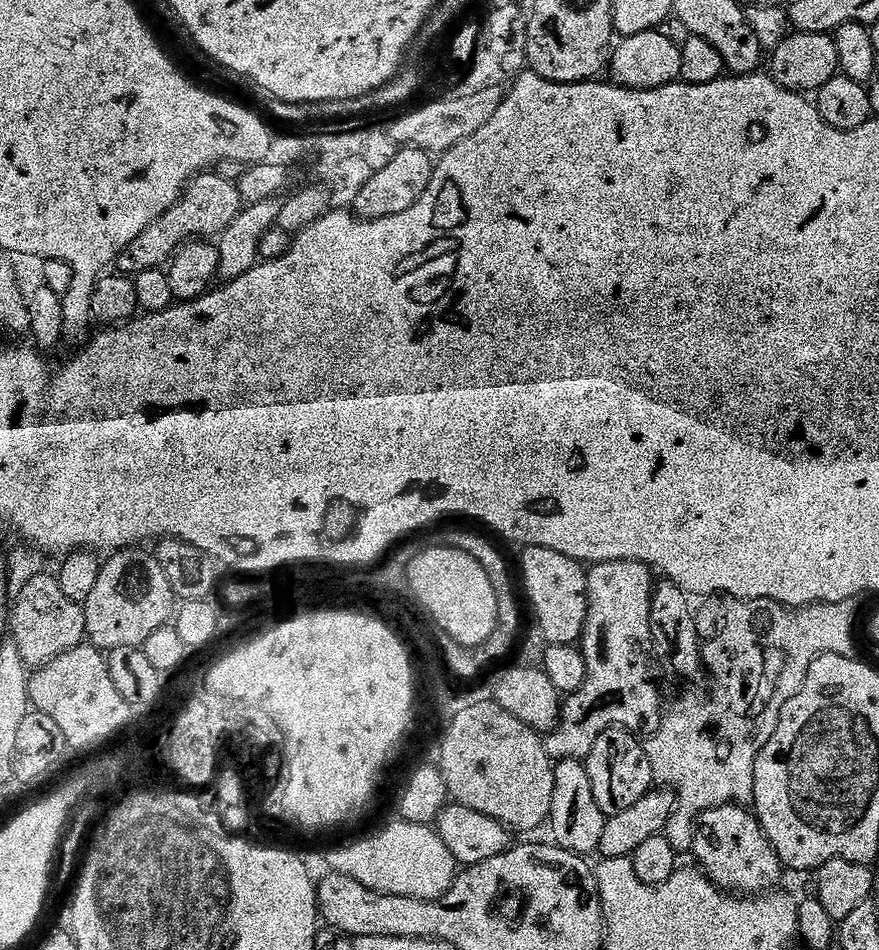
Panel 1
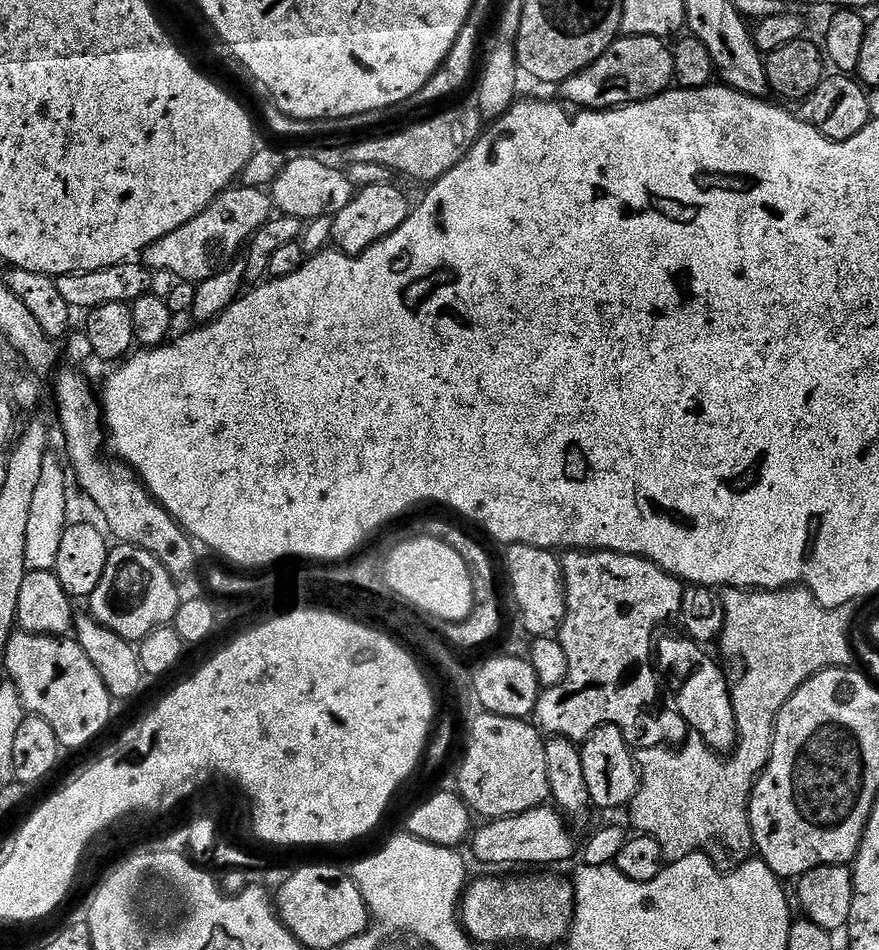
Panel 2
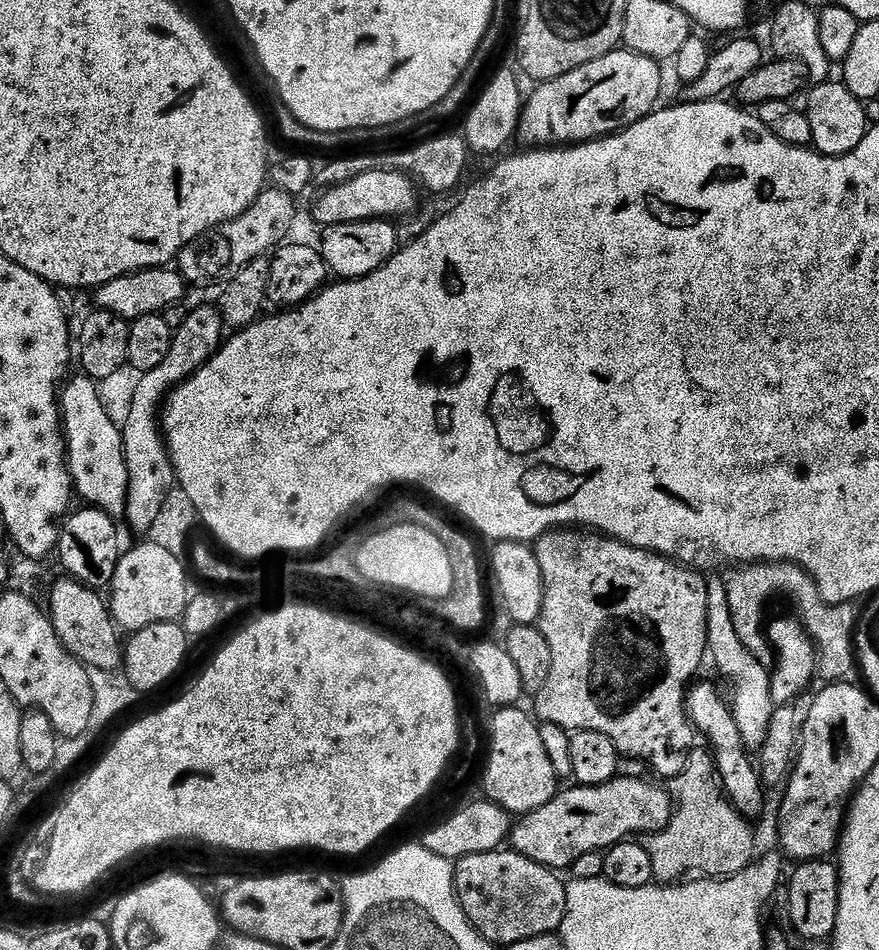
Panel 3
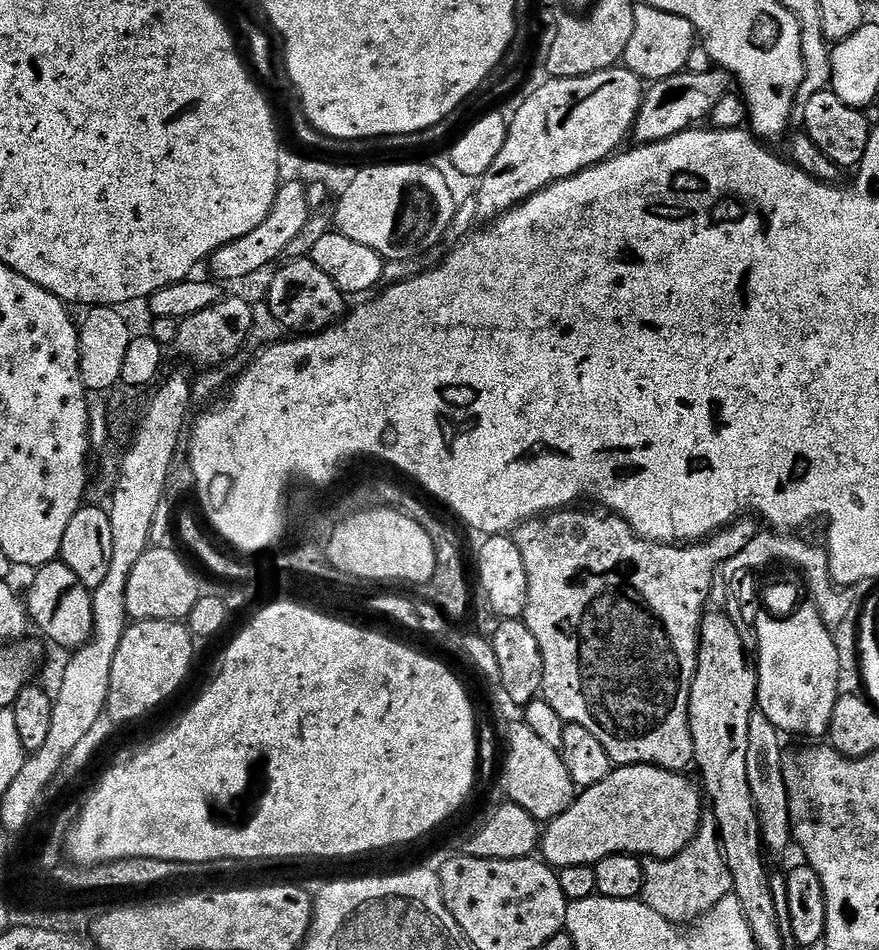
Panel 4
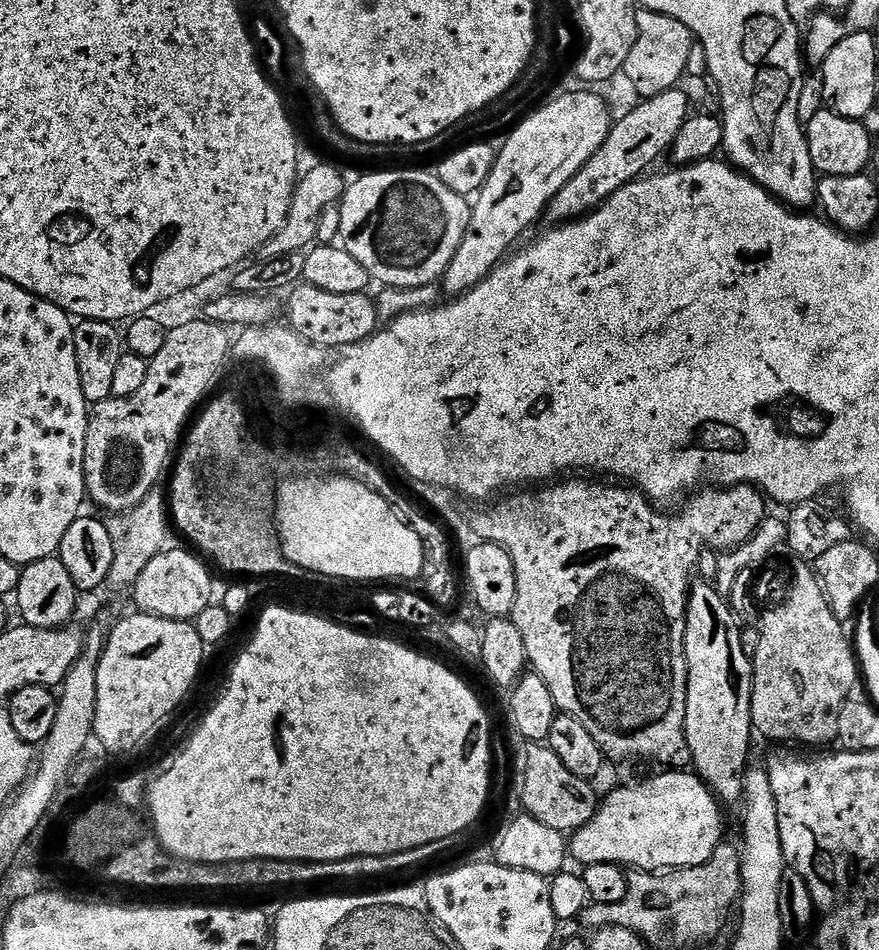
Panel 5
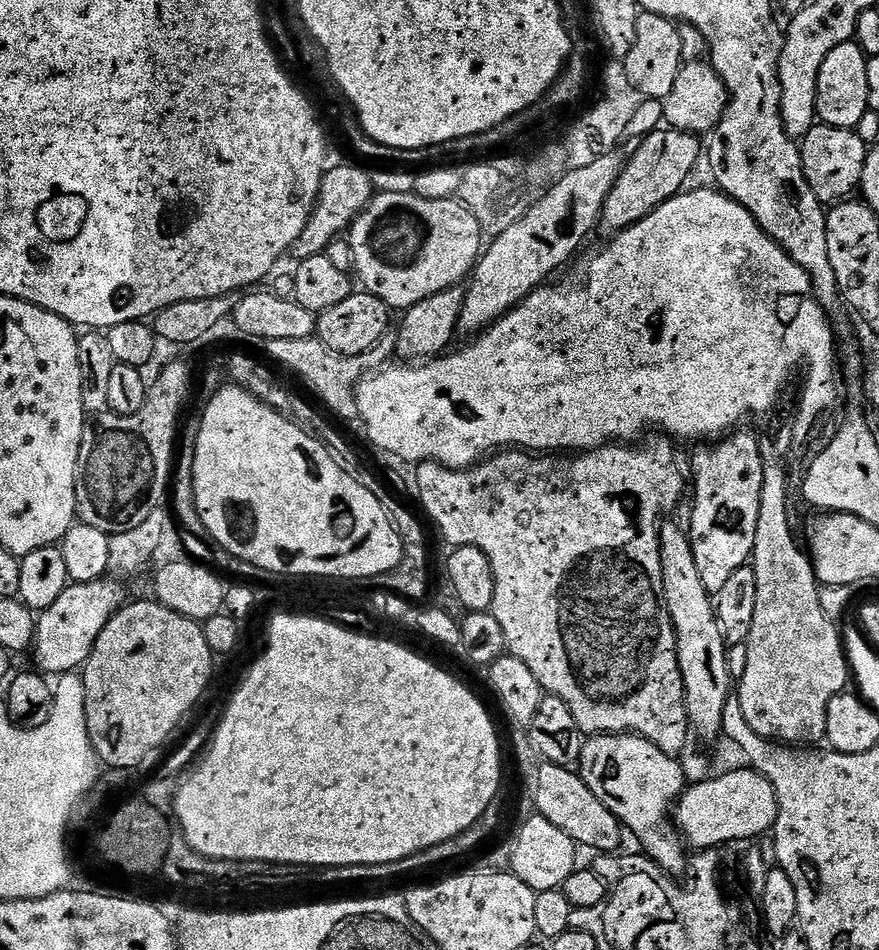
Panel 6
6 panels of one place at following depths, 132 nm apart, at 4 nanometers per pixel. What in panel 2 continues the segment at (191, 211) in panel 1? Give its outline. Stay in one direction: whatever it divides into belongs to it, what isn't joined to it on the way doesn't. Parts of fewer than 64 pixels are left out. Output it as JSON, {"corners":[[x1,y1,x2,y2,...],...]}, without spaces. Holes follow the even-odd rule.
{"corners":[[233,186,226,189,222,195,217,198,198,218,186,222,158,242,151,244,150,247,142,253,142,263,145,268,153,273,169,272,176,276,177,281,187,282,198,285,206,278,214,278,221,268,227,268,229,264,237,259,236,256,245,251,246,245,255,236,264,224,267,224,274,215,274,205,272,197,263,188,247,188,243,186]]}

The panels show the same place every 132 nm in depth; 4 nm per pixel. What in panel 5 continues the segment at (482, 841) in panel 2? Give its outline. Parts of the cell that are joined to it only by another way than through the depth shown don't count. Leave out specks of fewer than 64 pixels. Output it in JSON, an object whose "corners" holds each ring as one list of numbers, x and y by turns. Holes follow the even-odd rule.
{"corners":[[695,771,661,772,664,772,661,776,616,788,605,800,603,797,594,816,571,833,571,859,576,859,580,866,606,862,641,873,693,868,706,863,725,839,725,809]]}

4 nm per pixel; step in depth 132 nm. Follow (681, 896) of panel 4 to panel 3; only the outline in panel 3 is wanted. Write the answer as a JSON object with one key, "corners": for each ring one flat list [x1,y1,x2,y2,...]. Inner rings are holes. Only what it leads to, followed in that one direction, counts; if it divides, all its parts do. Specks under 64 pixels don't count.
{"corners":[[689,767,671,784,674,811,670,822,662,831,647,833,642,840,646,854,650,854,650,862,654,862,656,880,661,885,671,886,693,874,704,878,737,876,753,863,755,856,752,855,756,852,753,825,722,791,711,767]]}

